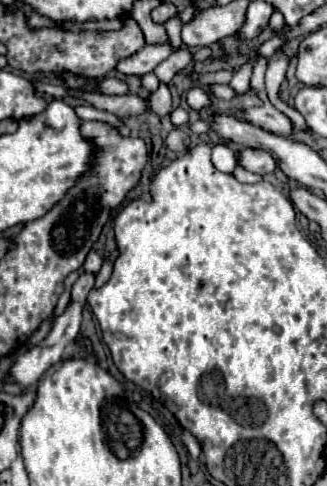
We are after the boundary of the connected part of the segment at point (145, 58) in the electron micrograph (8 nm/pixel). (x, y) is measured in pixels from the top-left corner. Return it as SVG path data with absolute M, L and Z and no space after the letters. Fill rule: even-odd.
M166 40L164 44L146 44L140 52L136 52L136 56L128 56L124 60L120 60L120 64L116 66L122 74L136 74L136 76L144 76L148 72L152 72L162 60L166 60L170 54L174 52L170 40Z

